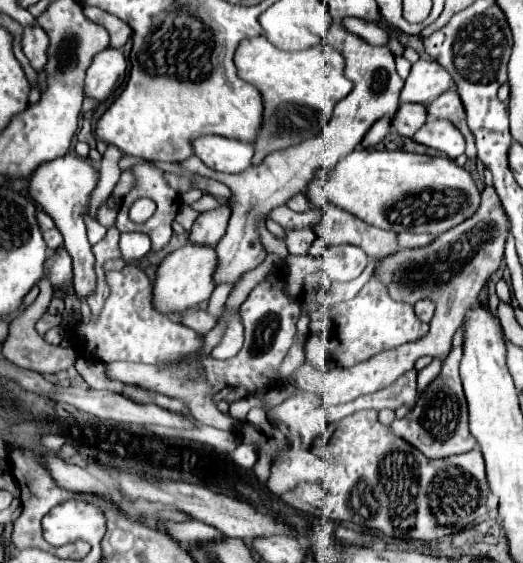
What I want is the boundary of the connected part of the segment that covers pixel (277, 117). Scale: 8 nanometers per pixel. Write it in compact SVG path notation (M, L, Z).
M260 35L240 41L234 53L234 65L238 77L254 85L264 101L262 127L252 143L252 163L260 163L272 151L298 145L322 133L332 117L334 105L352 91L352 81L344 77L344 59L328 43L306 51L280 51Z

